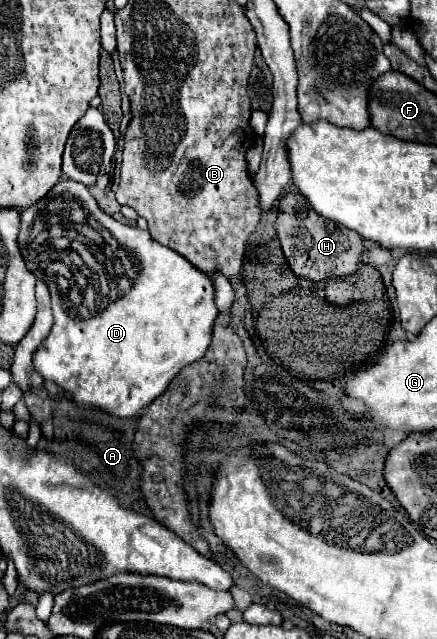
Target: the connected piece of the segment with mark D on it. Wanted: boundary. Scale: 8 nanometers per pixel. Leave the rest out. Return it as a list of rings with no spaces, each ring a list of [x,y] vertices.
[[[59,180],[51,190],[49,196],[41,198],[39,202],[35,202],[33,206],[25,208],[21,212],[21,232],[19,232],[19,248],[21,254],[27,262],[27,268],[31,272],[37,274],[37,278],[41,278],[43,282],[47,282],[49,290],[51,290],[51,302],[53,302],[53,316],[55,316],[55,324],[51,334],[45,338],[45,342],[39,346],[39,350],[35,352],[35,360],[33,366],[35,370],[45,378],[45,380],[53,380],[57,382],[57,386],[61,386],[63,390],[67,390],[73,400],[83,406],[83,404],[93,404],[93,406],[101,406],[105,408],[109,414],[127,418],[127,416],[135,416],[139,414],[145,406],[149,406],[157,396],[161,396],[169,382],[191,362],[199,360],[203,356],[203,352],[207,352],[209,344],[211,344],[211,332],[213,332],[213,322],[217,318],[217,304],[215,304],[215,286],[213,280],[201,272],[199,268],[195,268],[185,256],[179,256],[175,250],[159,244],[157,240],[151,238],[151,234],[147,230],[141,230],[137,226],[129,226],[129,224],[121,224],[119,220],[107,216],[97,200],[91,196],[89,188],[85,184],[73,182],[73,180]]]

